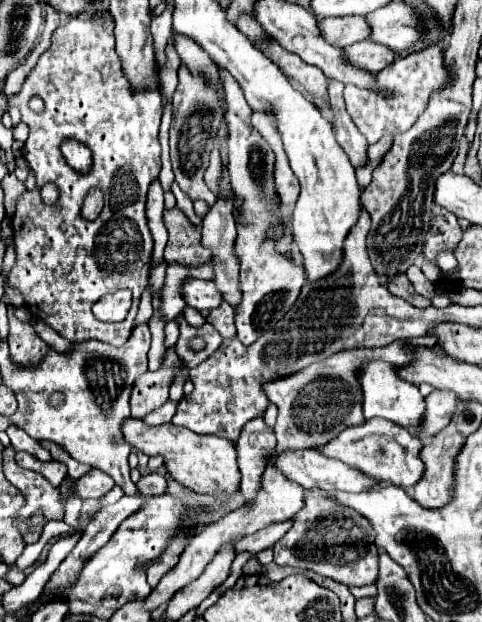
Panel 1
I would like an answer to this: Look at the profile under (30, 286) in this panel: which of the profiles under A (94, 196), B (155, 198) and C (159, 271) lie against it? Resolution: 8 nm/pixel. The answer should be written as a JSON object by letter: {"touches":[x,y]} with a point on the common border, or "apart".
{"A":{"touches":[85,199]},"B":{"touches":[147,222]},"C":{"touches":[149,276]}}

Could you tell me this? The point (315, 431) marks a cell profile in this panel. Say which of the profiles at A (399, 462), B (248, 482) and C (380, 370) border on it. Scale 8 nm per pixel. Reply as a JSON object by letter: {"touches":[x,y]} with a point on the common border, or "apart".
{"A":{"touches":[340,432]},"B":{"touches":[275,437]},"C":{"touches":[358,382]}}

